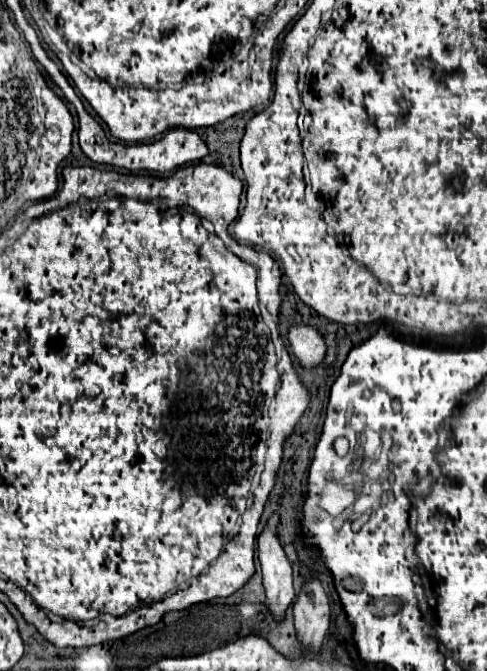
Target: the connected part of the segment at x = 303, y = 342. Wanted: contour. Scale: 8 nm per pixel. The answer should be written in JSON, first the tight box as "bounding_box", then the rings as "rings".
{"bounding_box":[289,325,327,369],"rings":[[[303,325],[291,327],[289,341],[291,341],[291,349],[293,349],[295,357],[307,369],[319,365],[321,359],[325,357],[327,345],[325,345],[323,337],[315,329],[311,329],[311,327],[303,327]]]}

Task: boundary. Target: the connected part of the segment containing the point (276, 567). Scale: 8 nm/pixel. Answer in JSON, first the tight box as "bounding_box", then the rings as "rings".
{"bounding_box":[257,515,295,621],"rings":[[[271,515],[267,529],[259,535],[257,553],[263,569],[263,587],[265,587],[265,605],[275,621],[285,619],[285,611],[295,603],[295,589],[291,579],[291,565],[287,555],[275,535],[275,527],[279,523],[279,515]]]}

